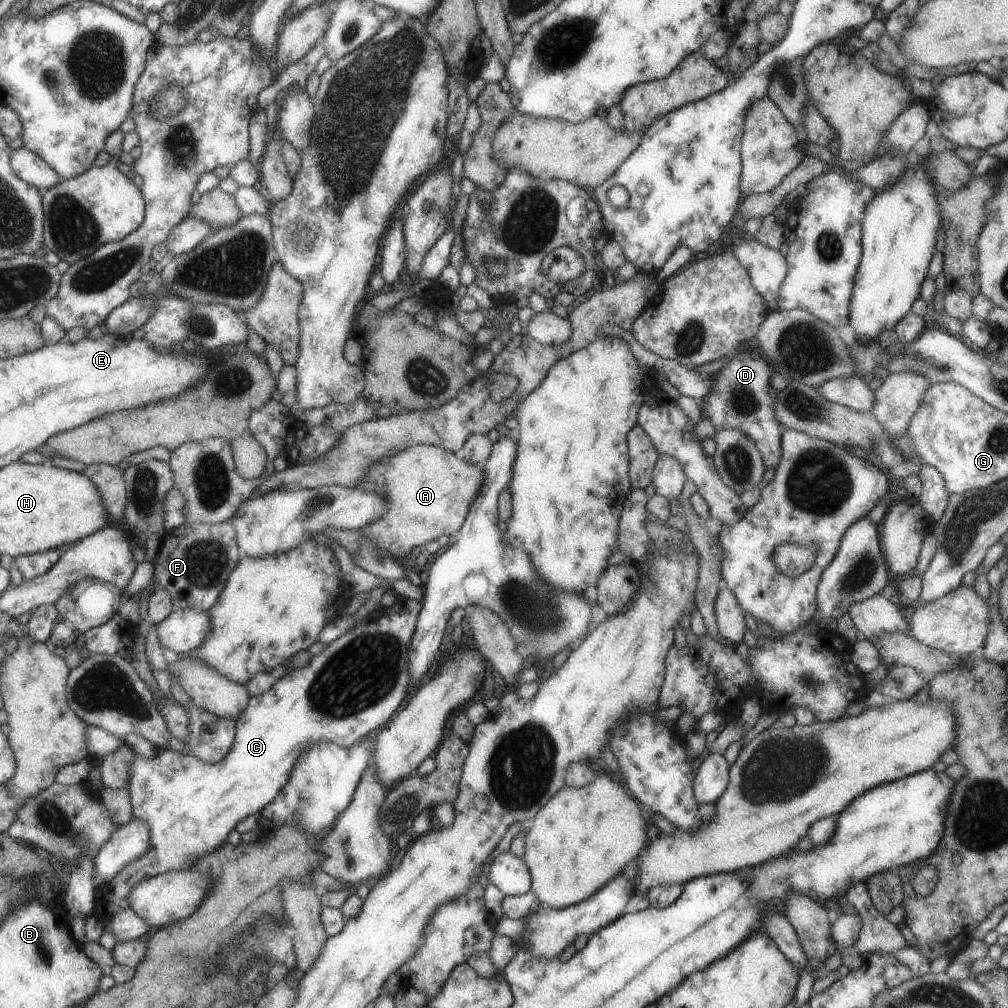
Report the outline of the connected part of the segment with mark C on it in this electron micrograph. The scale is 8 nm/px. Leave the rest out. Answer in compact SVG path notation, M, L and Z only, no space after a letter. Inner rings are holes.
M397 595L396 597L397 600L395 601L395 604L392 604L386 609L379 608L378 615L367 616L367 618L363 620L363 623L357 622L352 629L343 633L339 638L327 643L320 654L311 655L309 663L305 667L300 669L290 668L287 674L281 677L267 692L251 697L248 700L248 707L245 708L235 721L233 744L231 745L229 752L220 761L217 761L216 763L204 763L189 752L170 751L168 749L160 751L159 755L151 760L147 760L142 756L134 754L134 758L130 764L127 790L132 808L132 816L137 820L144 822L148 828L147 850L141 854L141 856L135 857L135 860L123 865L123 868L120 868L115 873L115 876L113 876L111 881L100 884L95 888L95 892L93 892L95 906L93 906L91 914L93 917L97 918L97 920L101 920L105 925L105 923L109 921L109 918L118 911L129 908L128 895L138 882L169 871L184 871L191 869L196 860L201 859L202 856L205 856L207 853L216 851L226 842L227 835L235 828L237 822L243 820L246 816L251 816L252 814L255 815L277 796L279 789L283 788L283 785L287 782L289 771L291 770L297 755L307 745L317 741L329 741L342 746L343 748L349 748L359 739L363 739L365 736L374 735L376 731L386 726L389 718L391 718L391 714L393 714L394 710L397 710L397 707L401 704L401 700L403 700L407 694L406 690L408 689L409 677L406 669L406 664L408 663L406 656L409 641L412 637L419 611L421 610L421 603L419 601L409 600L403 598L401 595Z

